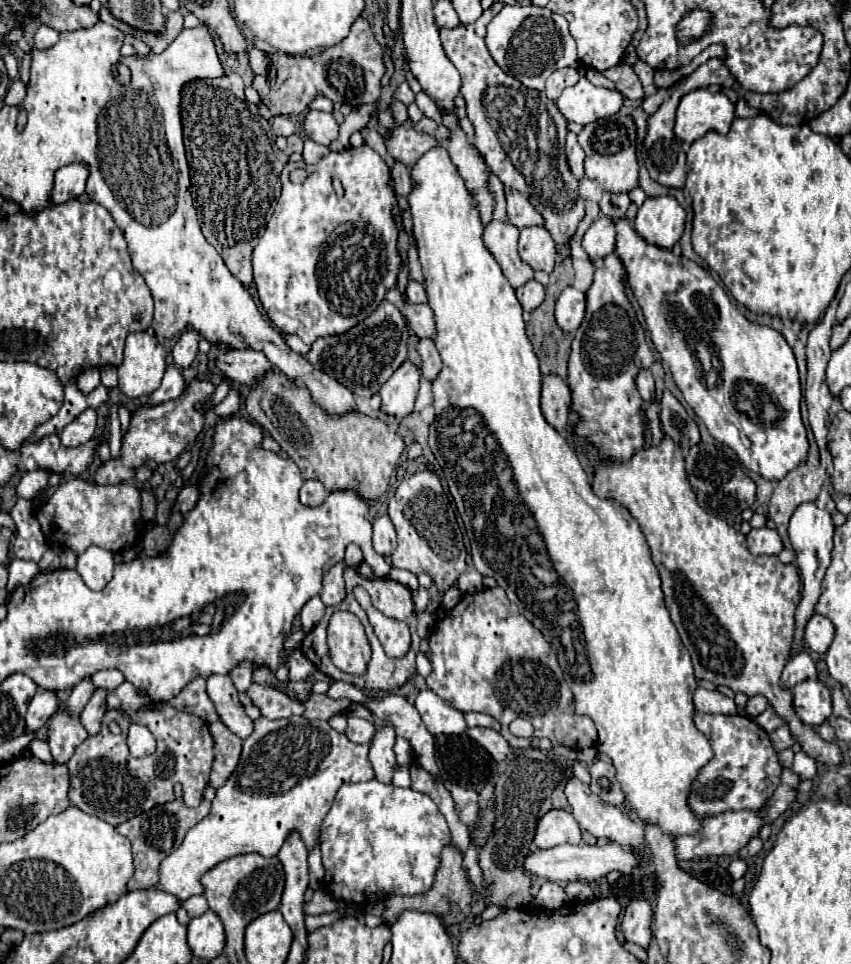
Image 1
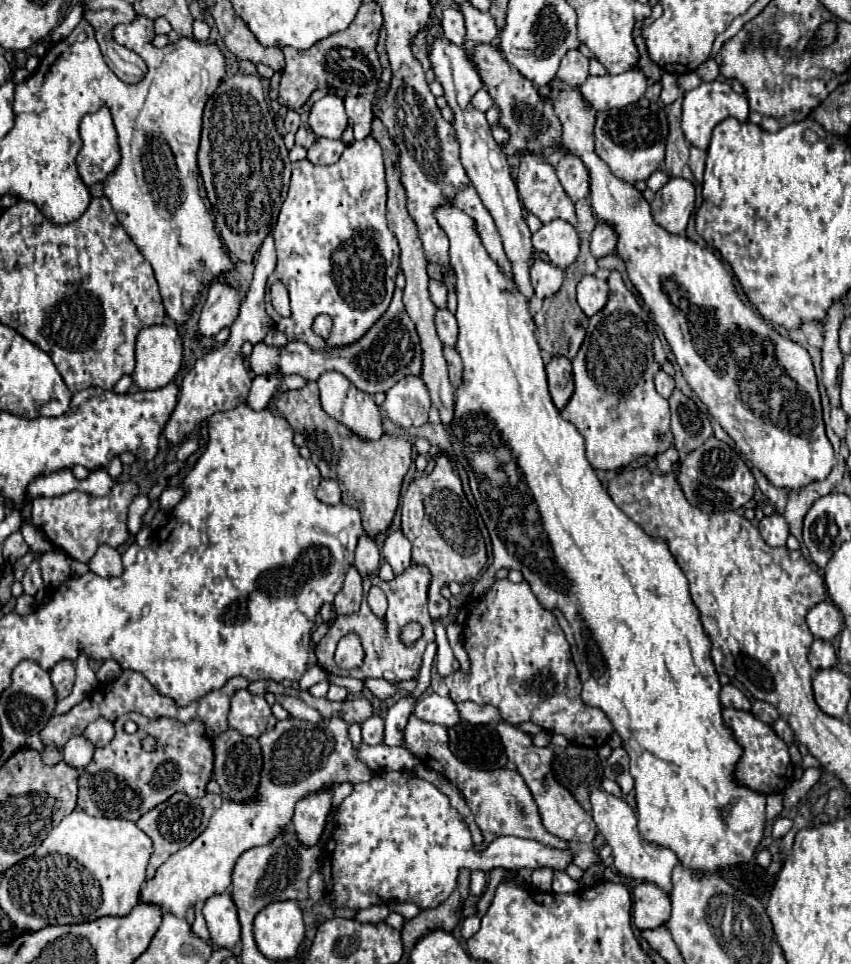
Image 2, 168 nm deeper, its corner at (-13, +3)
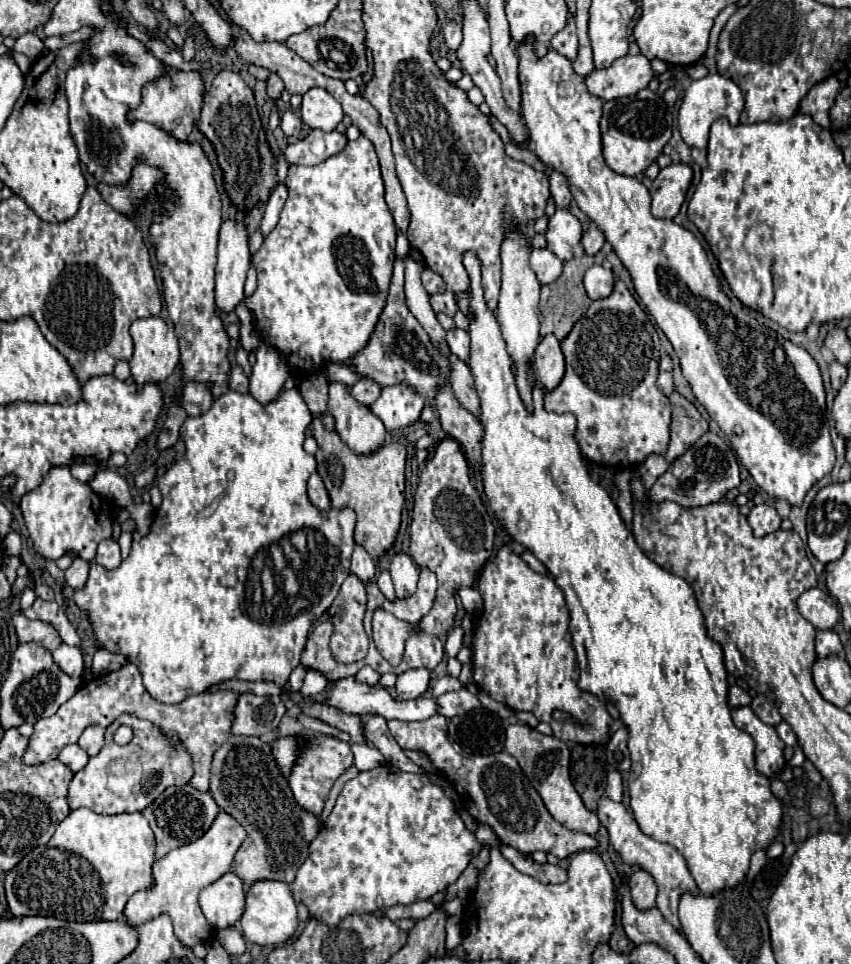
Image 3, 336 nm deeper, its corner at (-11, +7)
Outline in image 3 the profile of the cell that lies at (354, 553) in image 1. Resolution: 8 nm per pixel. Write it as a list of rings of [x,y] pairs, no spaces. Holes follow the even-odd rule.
[[[355,545],[353,557],[351,557],[351,573],[357,575],[363,583],[369,583],[377,573],[375,561],[369,557],[369,553],[361,545]]]

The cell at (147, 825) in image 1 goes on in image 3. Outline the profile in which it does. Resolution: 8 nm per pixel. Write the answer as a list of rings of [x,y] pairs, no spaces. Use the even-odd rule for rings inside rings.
[[[191,785],[183,787],[169,787],[165,789],[149,807],[145,807],[143,817],[151,823],[151,829],[157,839],[157,857],[165,857],[169,851],[197,841],[205,831],[211,827],[219,813],[217,803],[213,801],[211,793],[201,793]]]

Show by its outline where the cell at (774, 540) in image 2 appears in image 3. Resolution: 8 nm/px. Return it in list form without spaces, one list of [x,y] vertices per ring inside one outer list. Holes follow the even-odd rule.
[[[761,503],[761,505],[755,505],[755,507],[749,511],[747,523],[749,523],[749,527],[753,529],[753,535],[755,535],[755,537],[763,537],[763,535],[773,533],[773,531],[779,529],[781,517],[777,515],[777,511],[775,511],[773,505]]]

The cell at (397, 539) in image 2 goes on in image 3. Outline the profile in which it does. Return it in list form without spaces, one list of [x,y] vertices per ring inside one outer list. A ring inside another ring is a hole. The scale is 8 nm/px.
[[[395,553],[391,559],[389,567],[397,597],[409,597],[417,589],[417,577],[419,577],[419,567],[415,567],[413,559],[405,553]]]

